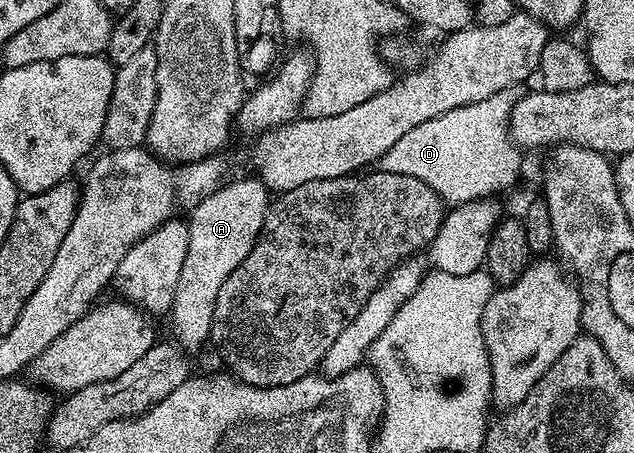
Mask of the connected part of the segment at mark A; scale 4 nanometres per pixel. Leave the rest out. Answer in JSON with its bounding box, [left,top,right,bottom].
[168,179,268,352]

